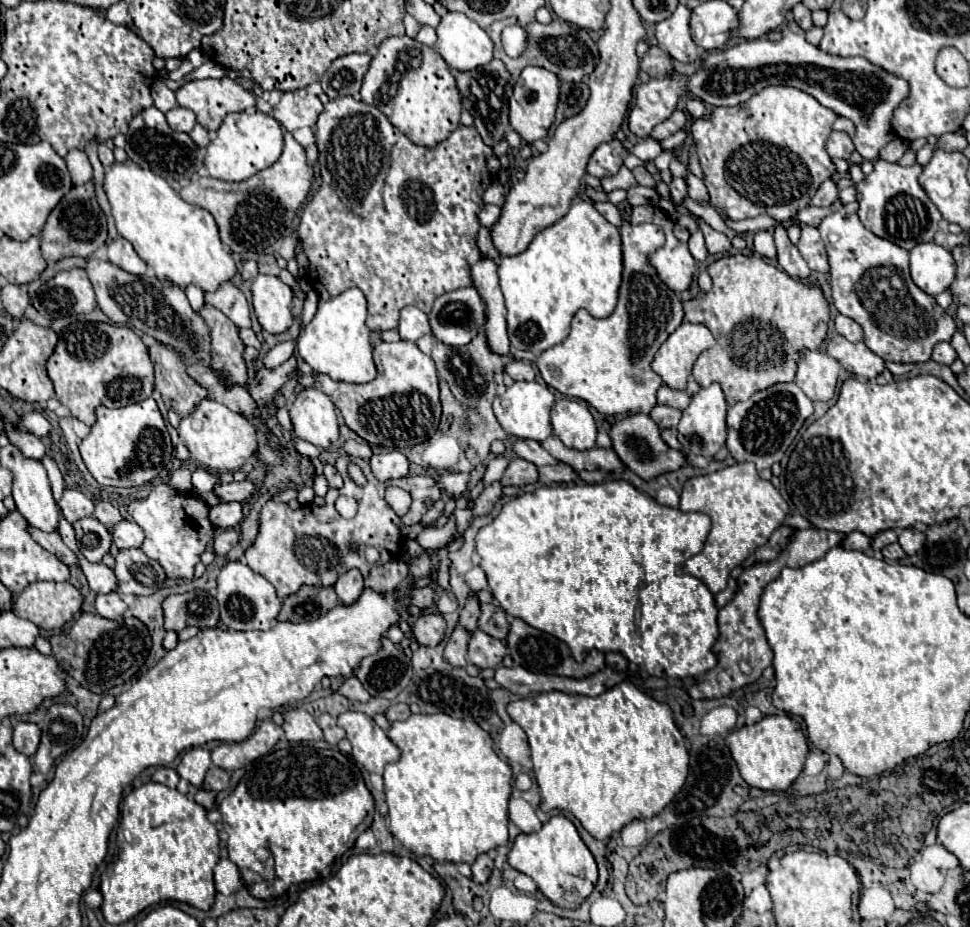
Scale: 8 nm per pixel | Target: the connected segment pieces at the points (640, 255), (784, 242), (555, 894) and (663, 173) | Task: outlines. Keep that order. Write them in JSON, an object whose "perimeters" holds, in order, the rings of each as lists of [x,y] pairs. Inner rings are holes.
{"perimeters":[[[[623,221],[619,231],[623,241],[623,283],[613,315],[595,319],[585,309],[579,309],[571,321],[569,337],[543,351],[537,361],[539,373],[549,387],[555,387],[569,399],[583,399],[603,415],[633,415],[653,409],[657,387],[663,381],[651,369],[651,361],[661,343],[669,337],[665,327],[673,305],[677,311],[683,311],[677,293],[661,281],[655,267],[649,263],[649,255],[665,243],[661,227]]],[[[775,225],[773,229],[773,239],[775,239],[775,247],[777,247],[777,263],[791,275],[797,279],[807,279],[811,269],[807,267],[807,263],[803,261],[801,253],[797,251],[797,247],[791,243],[785,225]]],[[[555,815],[551,817],[547,823],[543,823],[543,827],[535,833],[521,833],[517,835],[515,839],[515,845],[509,853],[509,865],[525,875],[529,875],[535,883],[537,883],[537,889],[557,907],[563,907],[563,909],[577,909],[589,895],[591,891],[595,889],[597,885],[597,863],[591,855],[591,851],[587,849],[587,845],[583,843],[583,839],[579,837],[577,833],[577,827],[565,817],[565,815]]],[[[675,148],[674,151],[662,151],[662,153],[655,159],[654,163],[660,172],[660,177],[663,182],[669,185],[671,181],[671,174],[669,171],[669,163],[672,158],[678,155],[680,150]]]]}

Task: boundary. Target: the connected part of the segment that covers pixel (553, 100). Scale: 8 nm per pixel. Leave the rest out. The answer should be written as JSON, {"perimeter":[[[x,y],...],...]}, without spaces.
{"perimeter":[[[525,67],[521,71],[521,77],[515,85],[513,99],[517,101],[517,107],[513,107],[509,121],[511,127],[527,141],[533,143],[537,139],[545,139],[547,131],[555,119],[555,109],[559,101],[559,79],[551,71],[545,71],[543,67]]]}

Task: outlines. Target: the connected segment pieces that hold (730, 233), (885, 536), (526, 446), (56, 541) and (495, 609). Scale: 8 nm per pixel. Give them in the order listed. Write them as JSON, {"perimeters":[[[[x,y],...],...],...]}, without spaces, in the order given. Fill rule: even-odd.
{"perimeters":[[[[687,197],[687,199],[683,201],[683,206],[686,207],[691,213],[702,218],[713,229],[724,233],[730,239],[735,237],[735,235],[745,238],[744,233],[737,233],[730,229],[713,206],[701,206],[690,197]]],[[[889,529],[889,531],[881,531],[881,533],[877,533],[877,535],[873,537],[871,549],[873,549],[873,551],[881,551],[885,545],[895,543],[895,541],[897,541],[897,533],[895,533],[893,529]]],[[[517,439],[515,445],[513,445],[513,451],[517,457],[525,459],[525,461],[531,461],[535,465],[553,465],[553,463],[559,463],[557,459],[553,459],[543,447],[541,443],[537,441],[531,441],[531,439]]],[[[27,527],[29,535],[47,551],[51,551],[53,555],[57,555],[63,563],[67,563],[69,567],[77,563],[77,557],[75,553],[63,543],[59,531],[37,531],[37,527]]],[[[493,603],[493,607],[485,607],[481,605],[481,617],[479,617],[479,629],[489,633],[495,639],[505,639],[507,631],[509,631],[509,623],[507,623],[507,615],[505,611]]]]}

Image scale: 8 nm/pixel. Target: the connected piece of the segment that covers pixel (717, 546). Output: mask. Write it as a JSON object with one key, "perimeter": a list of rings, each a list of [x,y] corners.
{"perimeter":[[[743,461],[721,471],[693,477],[685,483],[681,493],[681,511],[699,511],[711,517],[711,531],[701,553],[685,563],[687,573],[701,577],[711,593],[719,593],[727,587],[727,577],[733,567],[741,565],[757,547],[769,541],[769,535],[783,525],[789,505],[771,481],[765,481],[755,471],[753,463]]]}

